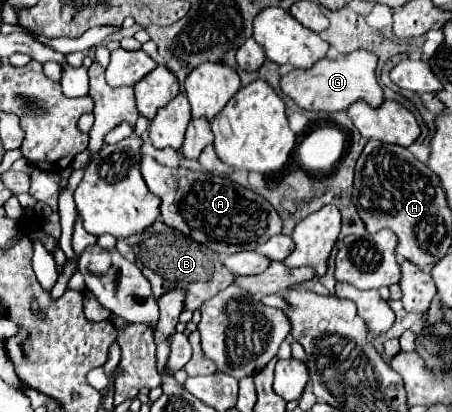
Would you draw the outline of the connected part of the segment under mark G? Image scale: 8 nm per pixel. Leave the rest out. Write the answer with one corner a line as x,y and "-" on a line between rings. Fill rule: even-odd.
354,50
338,60
322,58
308,70
292,70
290,74
282,76
280,86
282,92
290,96
304,110
336,112
336,110
346,110
350,104
358,100
364,100
372,108
378,108
384,102
384,94
376,80
376,66
378,66
376,54
368,50

